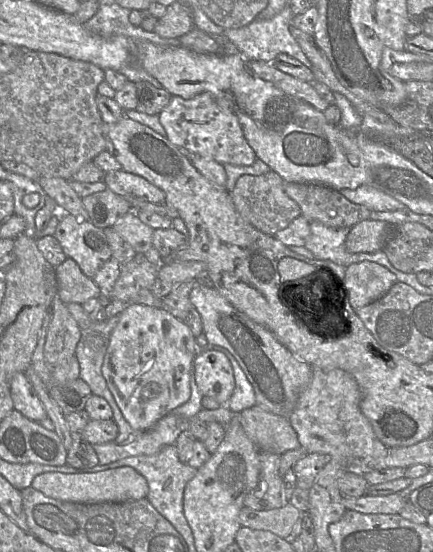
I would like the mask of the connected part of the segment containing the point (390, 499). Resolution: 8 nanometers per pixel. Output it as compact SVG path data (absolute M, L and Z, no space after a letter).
M400 493L385 496L363 495L361 497L344 497L342 503L346 510L363 514L398 514L407 503Z

